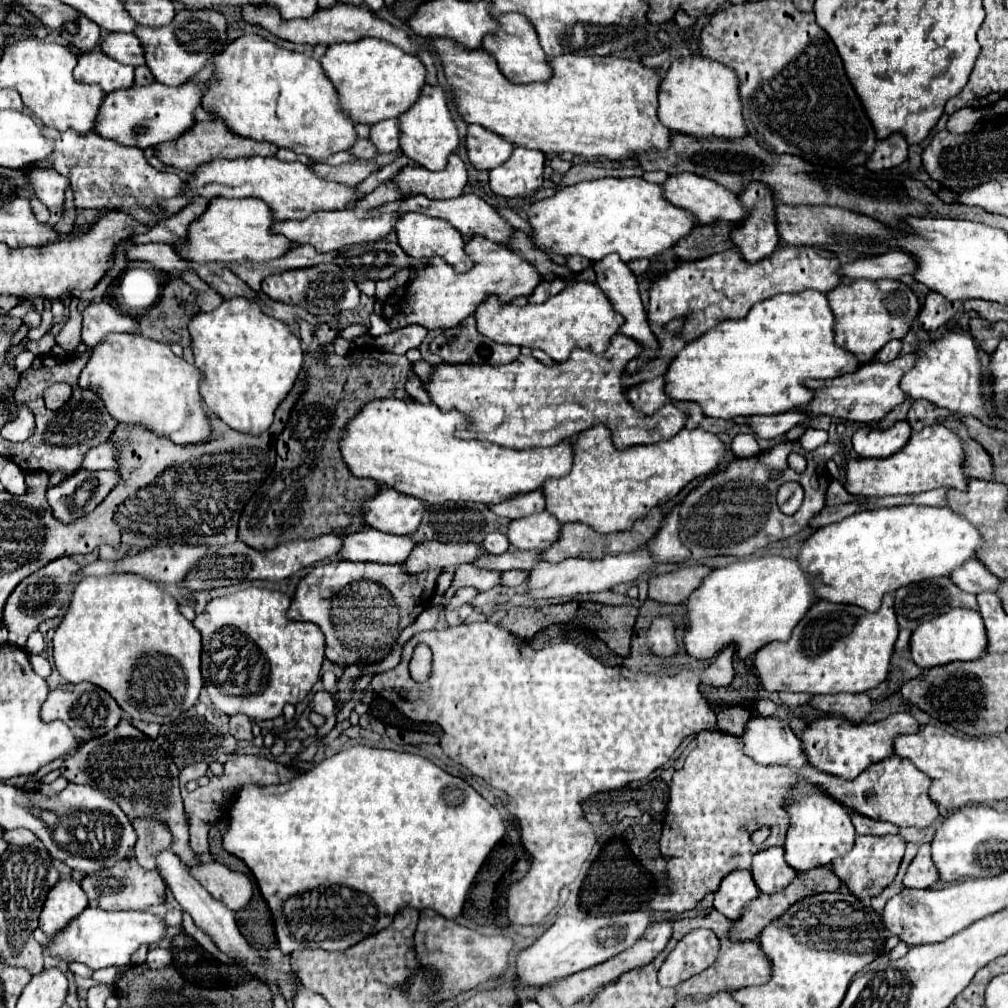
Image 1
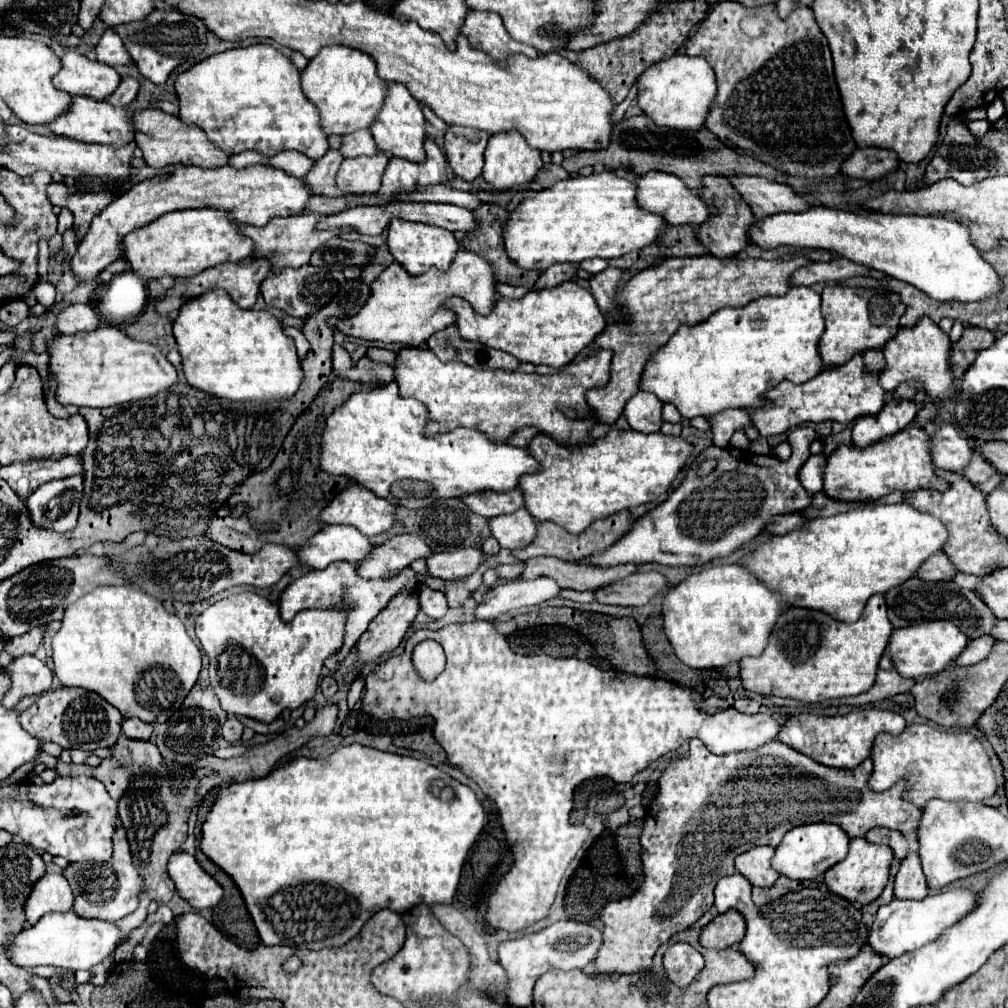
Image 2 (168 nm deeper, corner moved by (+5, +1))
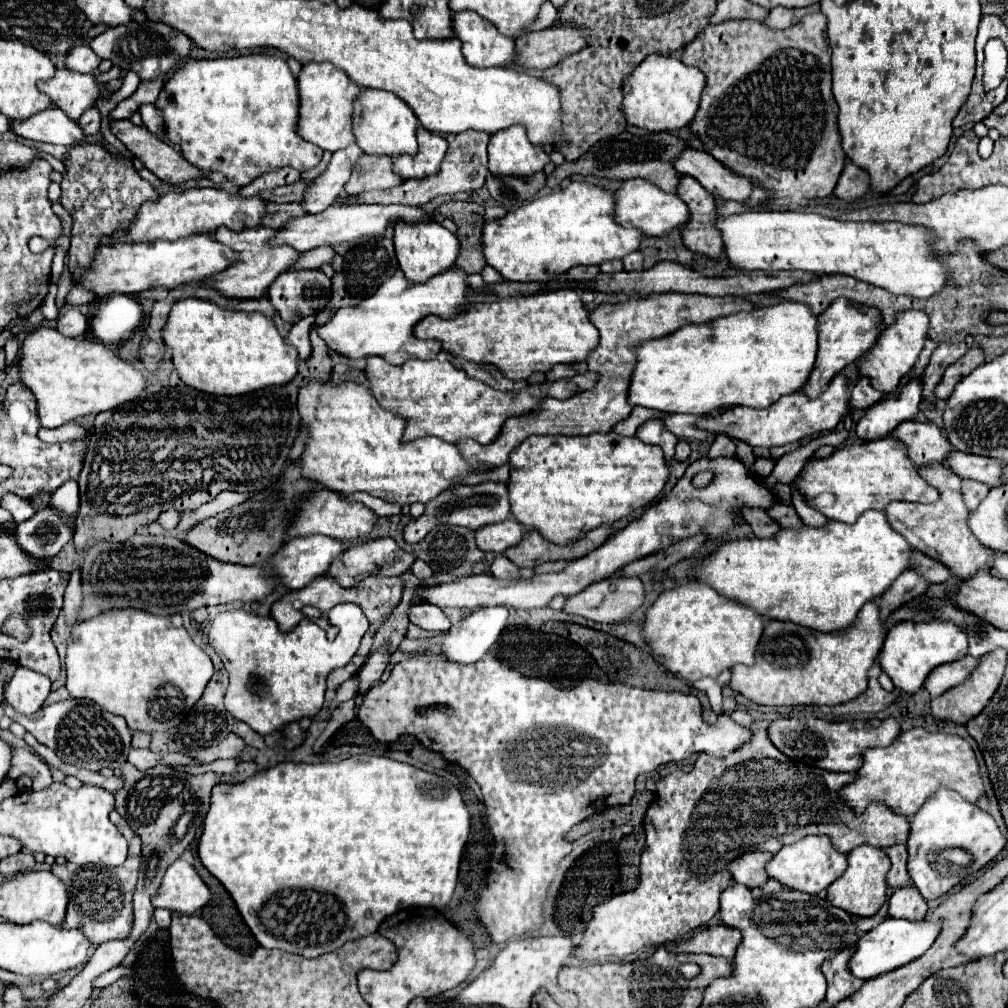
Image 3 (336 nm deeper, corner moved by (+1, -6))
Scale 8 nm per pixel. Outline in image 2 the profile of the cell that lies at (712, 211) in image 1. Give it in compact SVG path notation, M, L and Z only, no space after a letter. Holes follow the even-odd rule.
M649 171L637 177L635 185L637 185L637 205L641 205L649 213L661 215L669 225L701 225L705 219L709 219L709 211L703 199L693 189L685 187L679 177L661 171Z

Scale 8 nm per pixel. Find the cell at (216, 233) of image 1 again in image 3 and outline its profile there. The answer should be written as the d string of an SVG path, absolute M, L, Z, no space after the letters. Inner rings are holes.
M193 234L181 240L155 240L153 244L121 244L121 248L101 248L95 254L93 268L85 272L85 278L73 276L75 282L81 282L87 290L93 290L97 296L117 294L139 294L149 288L177 288L189 282L201 282L213 274L227 270L239 260L239 252L229 246L213 240L209 234Z

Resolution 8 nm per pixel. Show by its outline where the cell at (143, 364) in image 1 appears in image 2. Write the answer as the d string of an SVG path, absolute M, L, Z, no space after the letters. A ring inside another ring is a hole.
M103 325L93 333L53 335L47 341L49 375L57 383L55 399L75 407L111 407L147 399L177 383L177 371L151 343L129 339L123 329Z

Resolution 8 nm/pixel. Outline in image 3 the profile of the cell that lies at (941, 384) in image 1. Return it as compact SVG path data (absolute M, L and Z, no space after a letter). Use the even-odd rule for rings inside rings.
M921 310L901 312L897 316L897 322L889 326L883 332L883 336L877 340L877 344L861 358L861 364L859 364L861 376L869 376L873 380L873 388L877 388L879 392L885 392L885 394L893 392L899 386L899 380L905 378L915 366L915 362L919 360L919 354L927 340L927 332L929 332L929 318L925 312Z

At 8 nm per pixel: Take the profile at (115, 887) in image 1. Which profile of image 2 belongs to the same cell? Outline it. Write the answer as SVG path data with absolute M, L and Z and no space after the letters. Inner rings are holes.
M117 817L115 821L115 853L109 861L105 863L69 863L67 869L63 869L63 877L67 877L75 903L73 911L79 917L85 919L101 919L101 921L119 921L125 915L133 913L139 903L139 893L143 889L143 879L139 877L137 869L133 867L131 861L131 849L129 841L125 837L125 829L121 825L121 819Z

